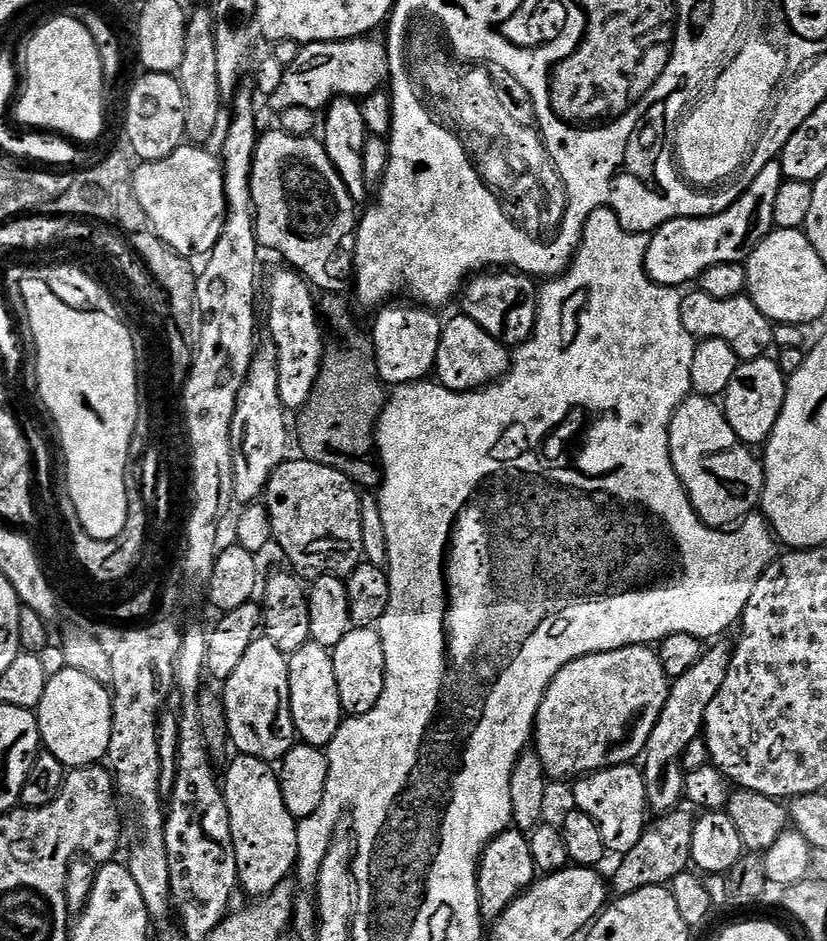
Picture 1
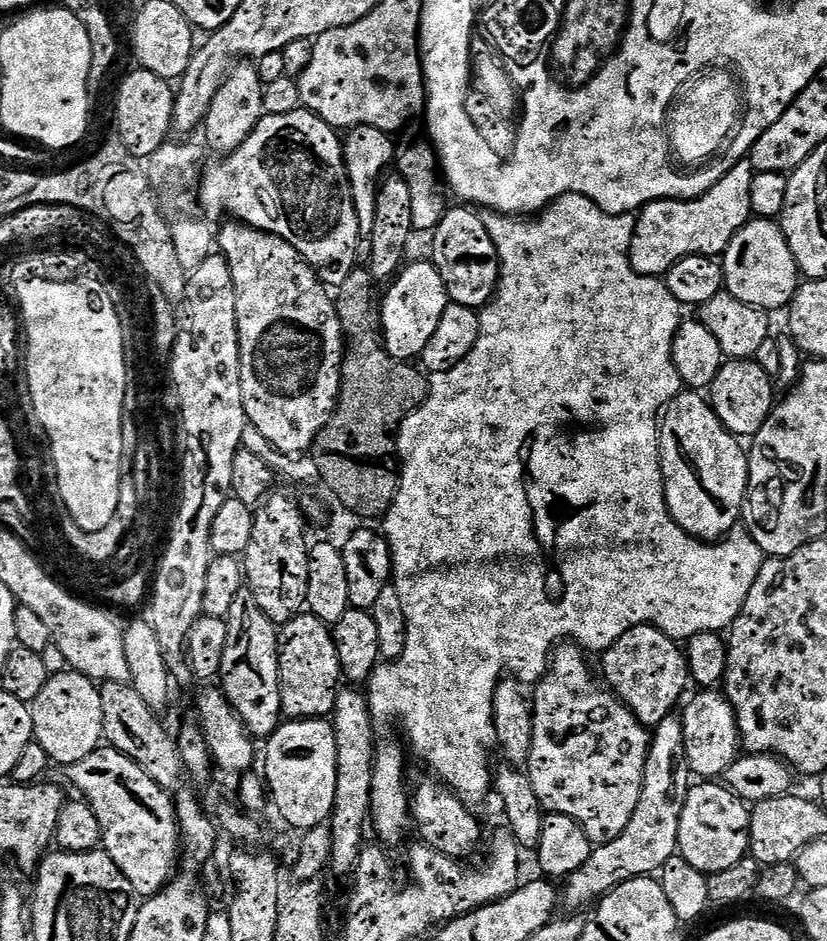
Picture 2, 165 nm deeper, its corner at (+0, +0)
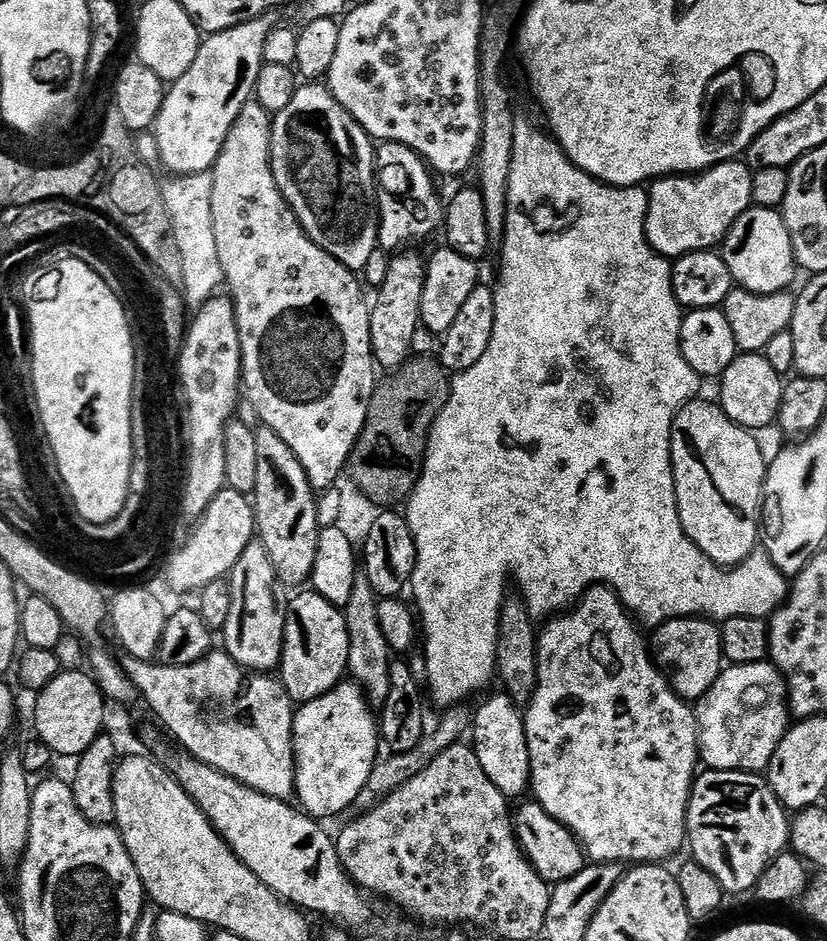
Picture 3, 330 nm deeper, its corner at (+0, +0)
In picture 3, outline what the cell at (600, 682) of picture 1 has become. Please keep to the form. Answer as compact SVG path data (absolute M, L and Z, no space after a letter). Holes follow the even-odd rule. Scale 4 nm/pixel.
M685 618L682 620L667 620L655 629L656 648L654 644L654 659L656 667L664 673L668 683L677 696L685 702L699 701L700 697L706 695L719 678L722 665L725 663L724 647L720 644L720 628L707 618Z

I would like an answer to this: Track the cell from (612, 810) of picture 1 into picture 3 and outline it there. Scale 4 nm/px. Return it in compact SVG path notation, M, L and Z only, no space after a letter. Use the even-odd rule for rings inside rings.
M611 587L589 588L575 607L549 619L545 624L548 625L545 626L544 633L539 633L539 643L536 645L536 688L522 712L532 771L530 792L531 795L536 795L533 796L535 803L541 804L546 814L563 824L579 840L580 847L584 849L584 855L589 861L621 866L628 866L633 862L668 862L668 859L686 844L688 798L692 794L692 781L697 775L696 764L698 765L700 760L700 730L696 727L695 711L677 696L664 673L656 667L656 661L650 655L649 645L647 648L640 637L641 629L637 621L621 604L620 597Z

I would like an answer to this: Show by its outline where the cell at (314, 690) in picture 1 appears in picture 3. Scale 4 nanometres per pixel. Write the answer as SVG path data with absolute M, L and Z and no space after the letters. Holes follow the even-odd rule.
M315 590L297 591L296 597L286 605L284 649L280 655L278 669L279 683L284 685L289 698L294 702L313 700L339 685L348 672L348 655L350 654L350 634L343 611L336 608Z

